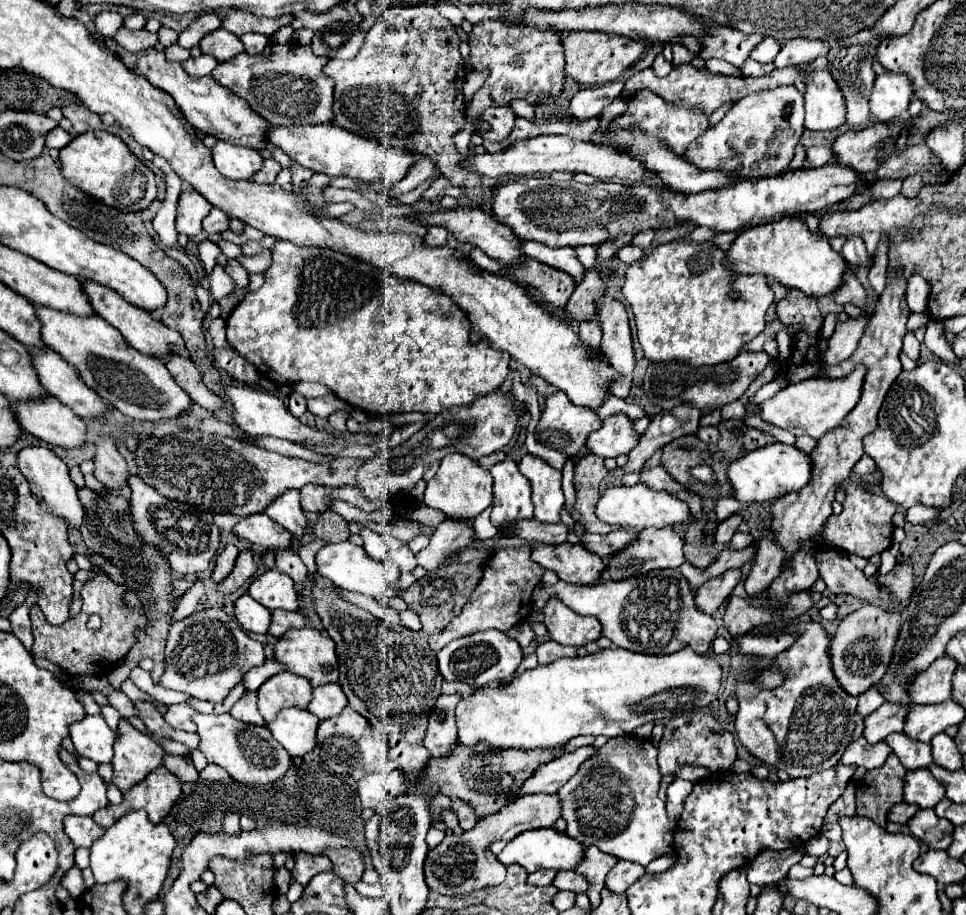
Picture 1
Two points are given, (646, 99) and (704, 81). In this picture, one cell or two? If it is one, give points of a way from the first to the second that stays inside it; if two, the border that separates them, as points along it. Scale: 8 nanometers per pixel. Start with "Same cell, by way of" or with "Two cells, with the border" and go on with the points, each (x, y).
Two cells, with the border (627, 98), (637, 91), (648, 89), (658, 93), (662, 98), (671, 103), (701, 108), (710, 117)

